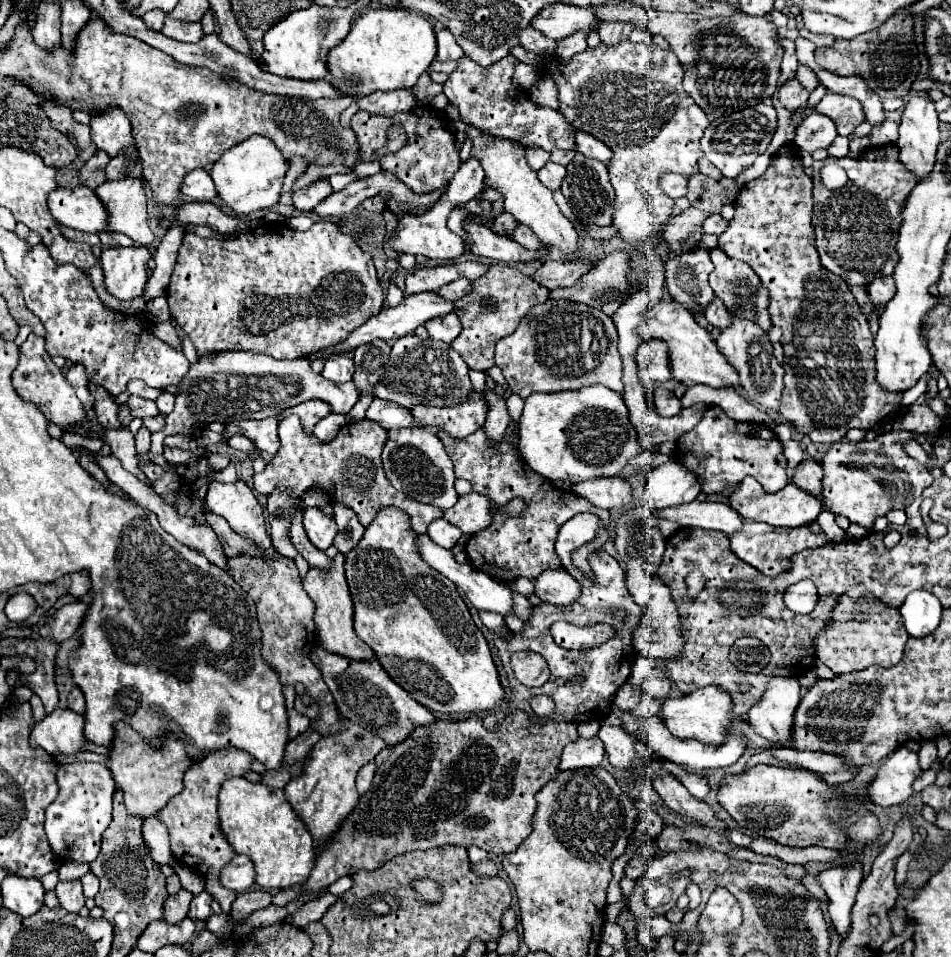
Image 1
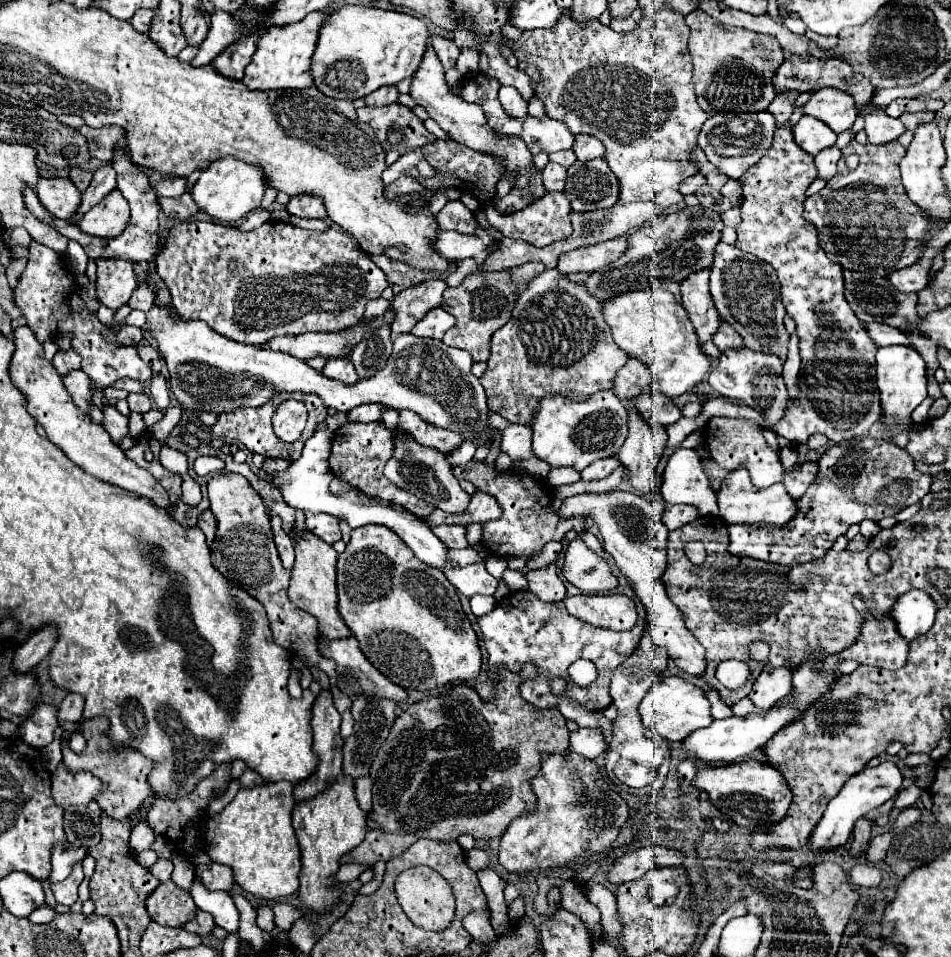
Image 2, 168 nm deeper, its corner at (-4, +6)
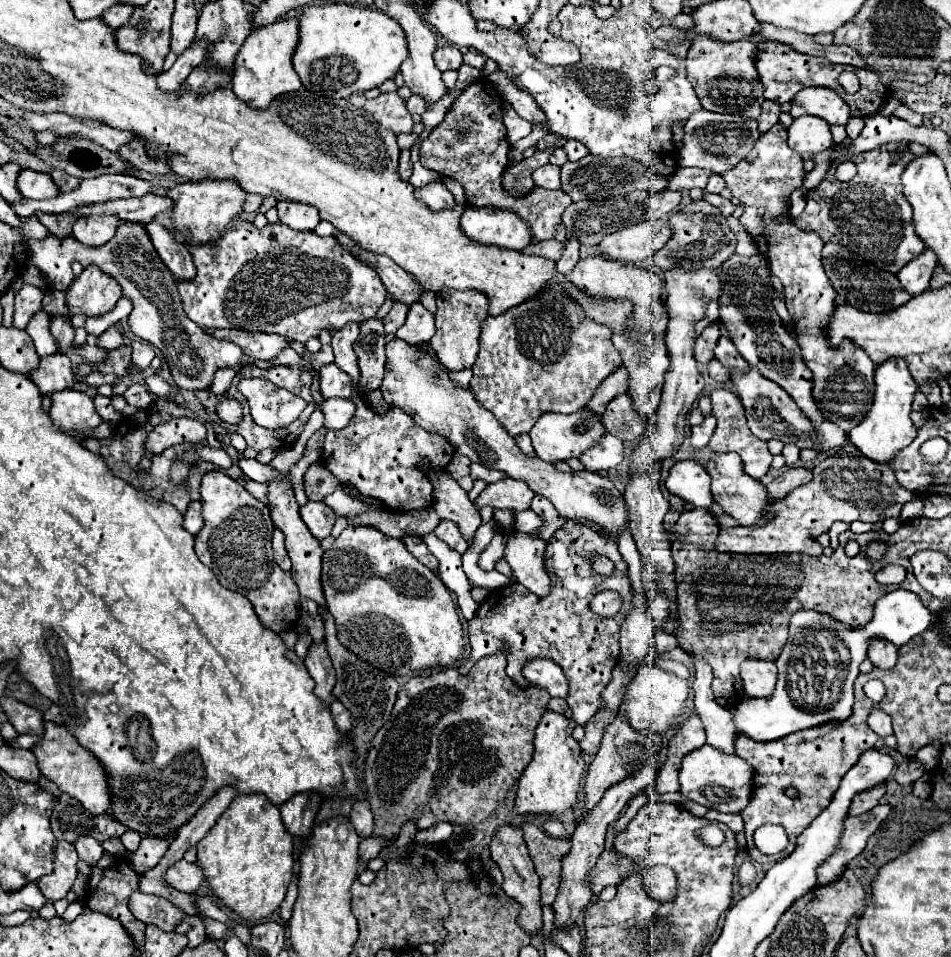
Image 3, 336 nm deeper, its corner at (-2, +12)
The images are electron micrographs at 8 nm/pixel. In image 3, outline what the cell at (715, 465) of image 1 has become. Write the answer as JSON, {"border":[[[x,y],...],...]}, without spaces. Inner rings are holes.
{"border":[[[720,388],[720,390],[714,390],[710,394],[712,398],[712,416],[716,418],[716,430],[714,430],[714,436],[708,444],[708,448],[712,452],[718,452],[718,454],[726,454],[726,452],[736,452],[742,456],[742,462],[744,462],[744,472],[748,472],[748,476],[760,480],[772,466],[772,454],[768,450],[768,444],[760,438],[756,438],[750,428],[748,428],[748,422],[746,422],[746,416],[744,416],[744,406],[740,404],[740,398],[732,392],[732,390],[726,390],[726,388]]]}

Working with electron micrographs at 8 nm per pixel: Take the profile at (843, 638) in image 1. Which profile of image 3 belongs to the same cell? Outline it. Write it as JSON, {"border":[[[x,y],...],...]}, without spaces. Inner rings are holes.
{"border":[[[870,640],[868,642],[868,658],[878,668],[892,668],[898,658],[898,648],[888,640]]]}

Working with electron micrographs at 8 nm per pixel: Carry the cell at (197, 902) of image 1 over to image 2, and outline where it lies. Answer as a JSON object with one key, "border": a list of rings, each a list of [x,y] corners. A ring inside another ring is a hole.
{"border":[[[196,910],[196,916],[184,924],[186,930],[190,930],[192,934],[198,934],[198,936],[208,936],[214,928],[214,920],[208,912],[202,912],[202,910]]]}

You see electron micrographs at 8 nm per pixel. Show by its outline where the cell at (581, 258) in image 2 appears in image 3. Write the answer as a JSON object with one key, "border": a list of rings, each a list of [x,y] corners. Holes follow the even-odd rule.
{"border":[[[666,220],[638,222],[634,226],[626,226],[614,234],[608,234],[598,244],[598,252],[610,260],[640,262],[654,256],[670,236],[672,232]]]}

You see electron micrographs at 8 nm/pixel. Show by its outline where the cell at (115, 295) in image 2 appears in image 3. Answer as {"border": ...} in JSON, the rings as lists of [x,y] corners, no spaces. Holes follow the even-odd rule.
{"border":[[[96,264],[84,268],[82,276],[74,280],[66,294],[70,316],[84,312],[86,316],[100,316],[110,312],[122,298],[120,284]]]}

